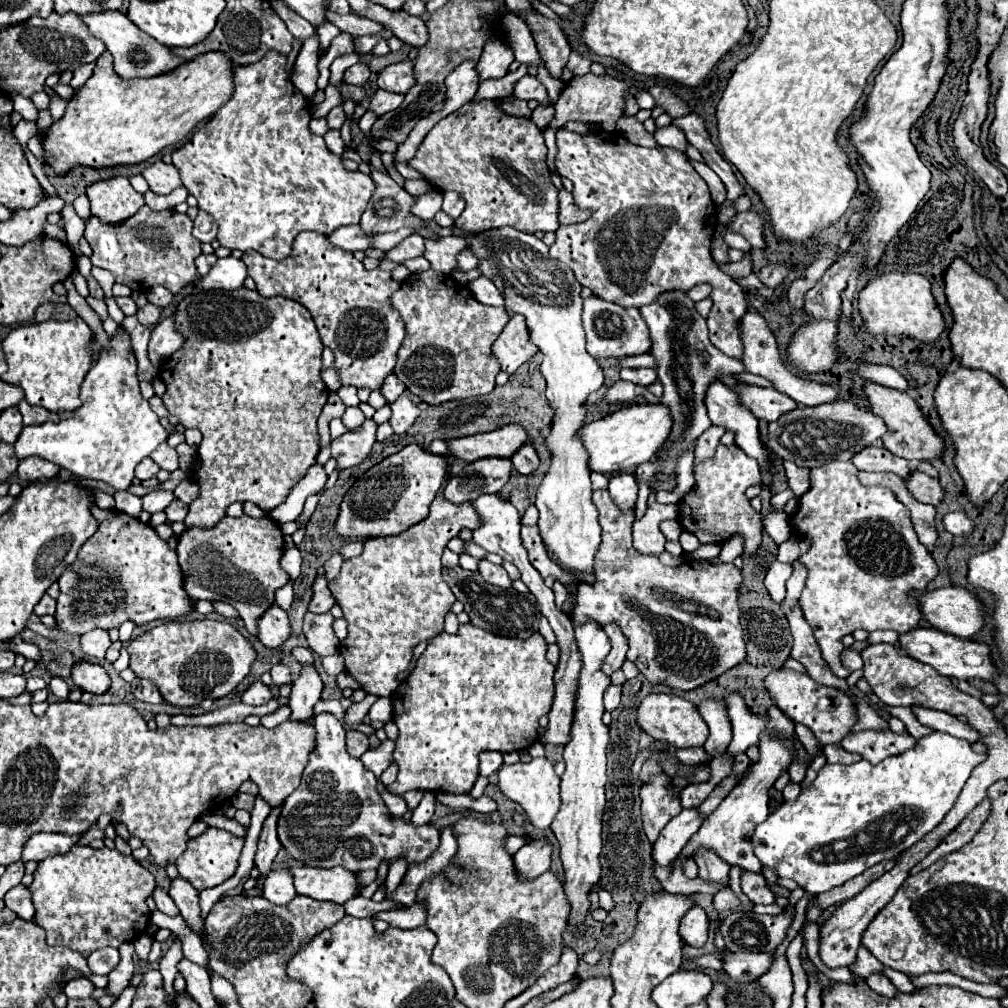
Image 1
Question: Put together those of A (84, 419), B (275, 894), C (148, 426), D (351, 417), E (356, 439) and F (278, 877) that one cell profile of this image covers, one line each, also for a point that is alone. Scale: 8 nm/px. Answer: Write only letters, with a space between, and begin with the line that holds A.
A C
B F
D
E

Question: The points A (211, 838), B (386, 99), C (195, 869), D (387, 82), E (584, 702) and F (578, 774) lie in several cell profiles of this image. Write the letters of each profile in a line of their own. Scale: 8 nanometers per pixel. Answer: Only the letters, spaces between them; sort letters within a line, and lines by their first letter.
A C
B
D
E F

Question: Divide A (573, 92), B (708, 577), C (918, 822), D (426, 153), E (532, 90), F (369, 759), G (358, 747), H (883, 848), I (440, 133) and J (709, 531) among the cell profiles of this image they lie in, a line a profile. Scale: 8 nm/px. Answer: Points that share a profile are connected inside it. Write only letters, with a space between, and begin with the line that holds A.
A
B
C H
D I
E
F
G
J

